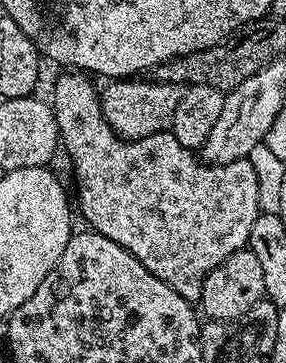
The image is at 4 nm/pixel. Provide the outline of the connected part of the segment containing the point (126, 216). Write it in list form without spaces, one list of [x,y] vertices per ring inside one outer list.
[[[73,69],[63,70],[61,74],[62,76],[54,83],[52,106],[54,108],[54,116],[56,117],[56,125],[58,126],[61,150],[70,154],[70,163],[74,166],[74,183],[78,186],[77,210],[78,207],[82,210],[83,217],[90,222],[87,224],[93,230],[99,231],[104,237],[108,237],[108,241],[116,241],[116,245],[128,249],[128,253],[132,253],[136,257],[136,261],[140,261],[140,265],[144,265],[144,269],[148,269],[148,273],[152,273],[152,277],[164,281],[164,285],[168,285],[176,293],[180,293],[180,297],[191,301],[201,300],[202,286],[208,277],[208,273],[212,273],[212,269],[216,269],[216,265],[220,265],[232,253],[243,250],[249,244],[250,234],[252,233],[252,221],[256,221],[256,217],[260,213],[258,202],[262,199],[262,191],[258,188],[257,169],[250,164],[252,162],[249,158],[234,161],[228,165],[206,164],[202,162],[201,158],[191,148],[180,145],[180,141],[176,141],[173,133],[149,135],[139,139],[122,139],[104,121],[100,91],[97,86],[94,88],[90,84],[92,82],[91,76]]]

